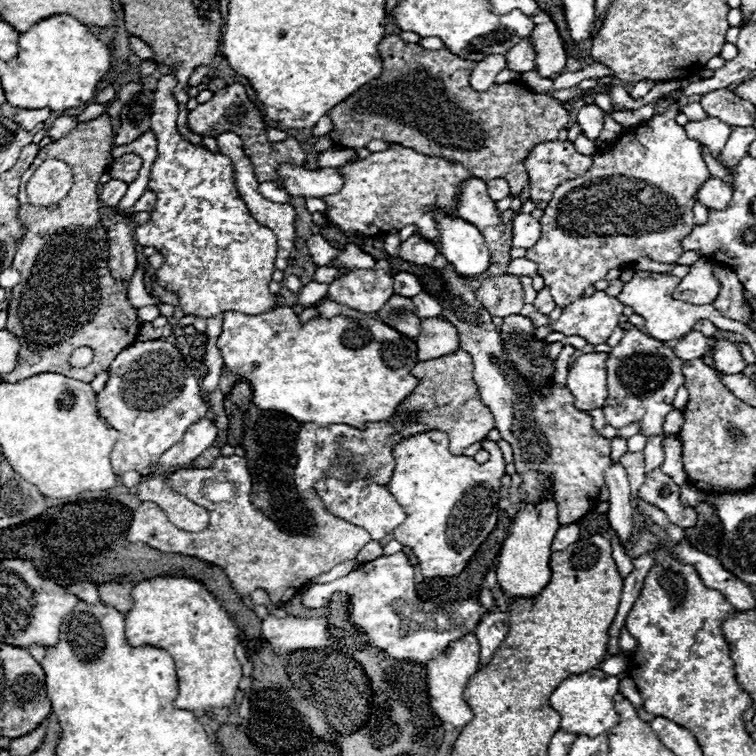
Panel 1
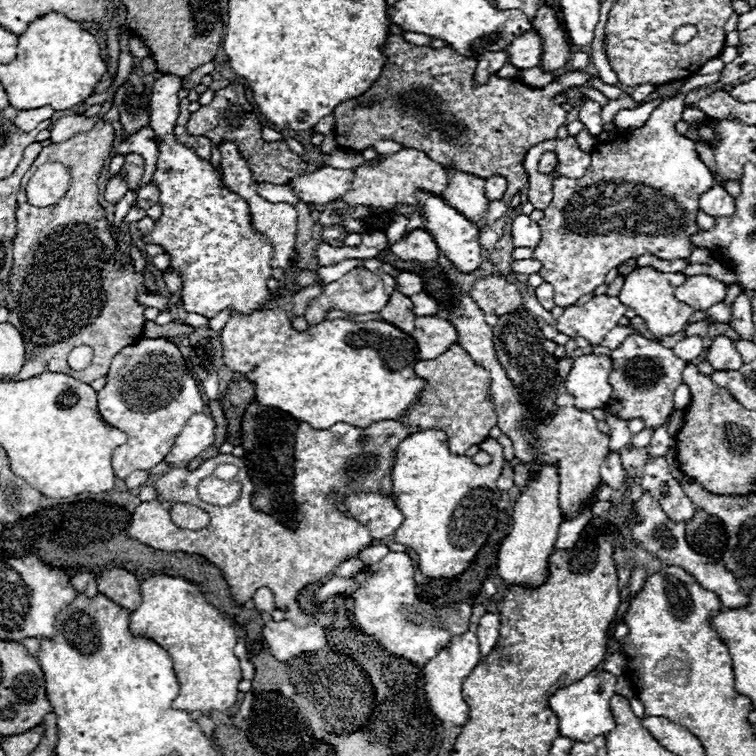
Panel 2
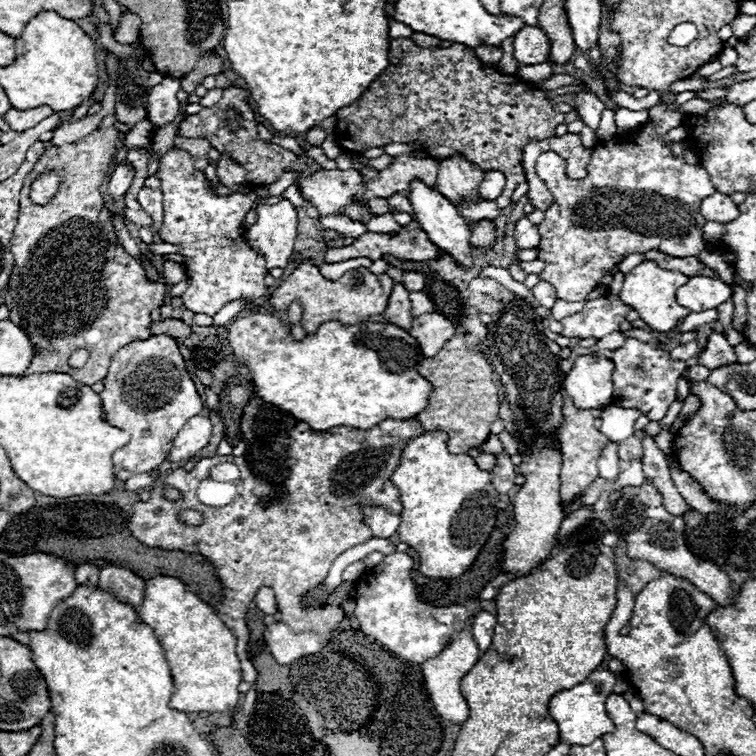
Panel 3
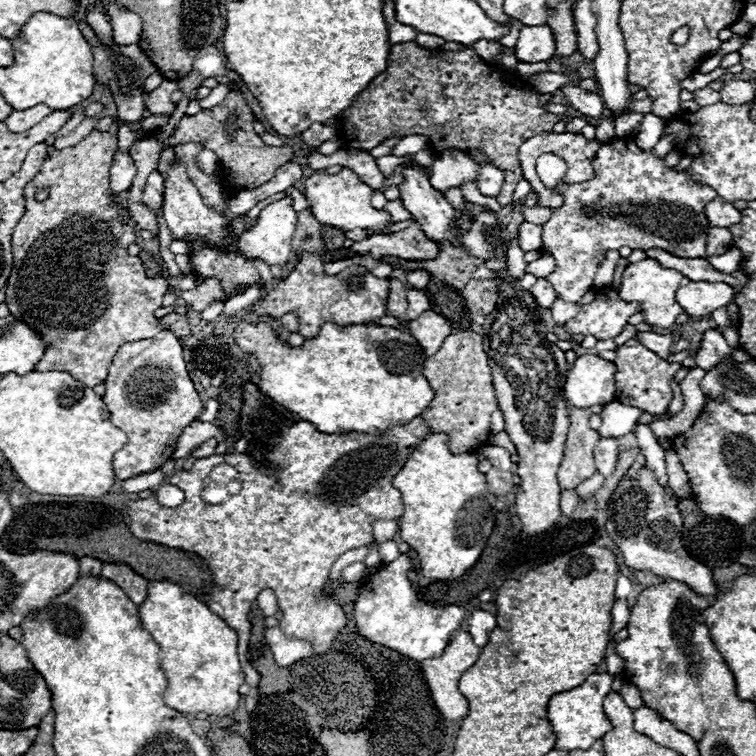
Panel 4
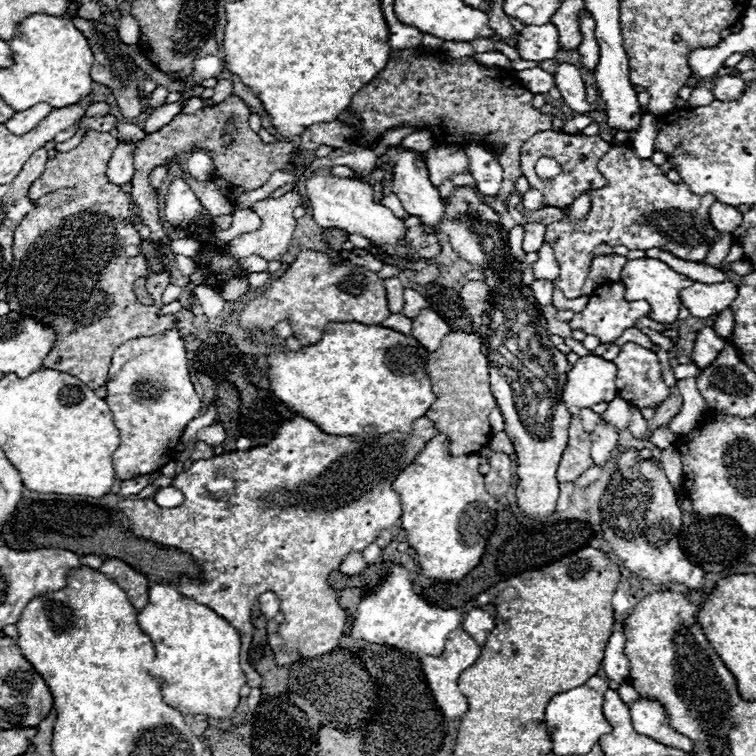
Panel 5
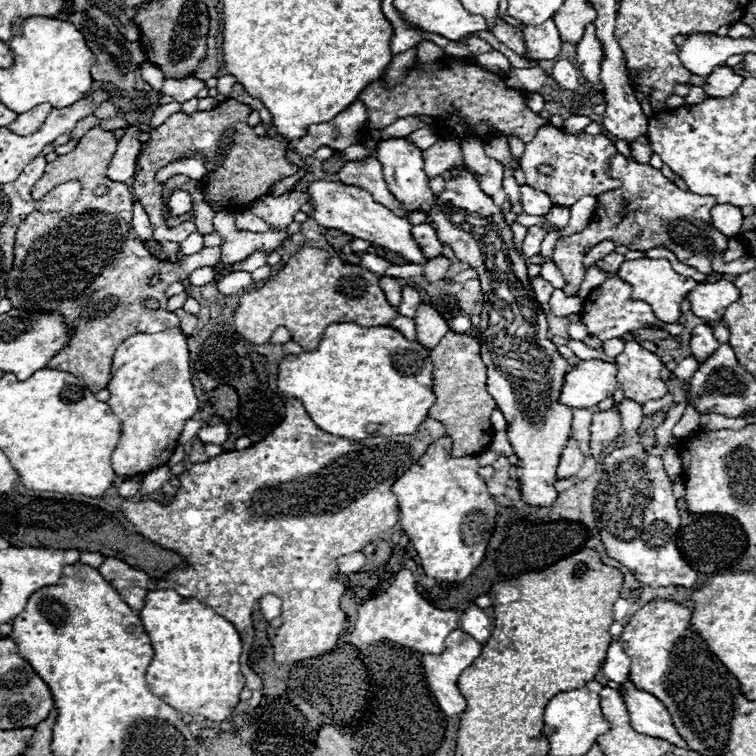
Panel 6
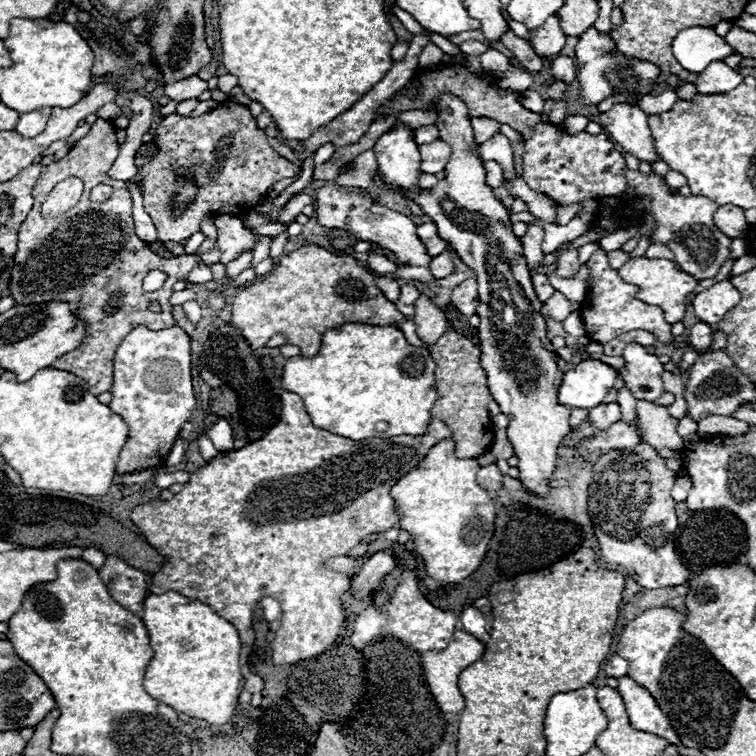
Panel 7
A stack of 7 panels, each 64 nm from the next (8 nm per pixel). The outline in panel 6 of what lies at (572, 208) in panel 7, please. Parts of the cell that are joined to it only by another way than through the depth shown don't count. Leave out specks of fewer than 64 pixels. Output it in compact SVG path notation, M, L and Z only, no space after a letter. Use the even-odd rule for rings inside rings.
M554 206L550 208L548 214L544 214L542 218L554 226L564 226L568 222L568 216L570 216L570 210L564 208L564 206Z

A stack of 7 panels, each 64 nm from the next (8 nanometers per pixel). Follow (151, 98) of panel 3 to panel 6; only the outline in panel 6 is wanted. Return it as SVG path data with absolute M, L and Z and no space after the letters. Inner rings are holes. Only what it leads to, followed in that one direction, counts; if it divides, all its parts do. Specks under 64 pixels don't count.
M145 62L140 66L141 77L144 81L152 86L152 89L156 92L161 93L161 88L163 86L164 75L160 71L153 71L152 74L148 74L148 69L159 69L150 62Z

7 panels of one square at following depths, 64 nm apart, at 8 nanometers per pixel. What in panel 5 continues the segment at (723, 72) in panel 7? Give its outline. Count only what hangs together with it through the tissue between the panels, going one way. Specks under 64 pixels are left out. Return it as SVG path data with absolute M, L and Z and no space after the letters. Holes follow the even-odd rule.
M726 74L726 76L716 76L714 80L716 80L716 84L712 88L712 94L716 98L720 98L722 102L738 100L742 96L744 88L746 88L746 82L742 78L738 78L738 76Z

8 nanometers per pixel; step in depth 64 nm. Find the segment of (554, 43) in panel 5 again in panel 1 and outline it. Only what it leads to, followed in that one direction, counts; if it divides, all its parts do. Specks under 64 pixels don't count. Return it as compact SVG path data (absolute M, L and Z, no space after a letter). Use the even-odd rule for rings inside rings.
M524 38L520 44L516 44L516 48L508 50L506 68L510 68L512 72L518 72L518 74L534 70L534 50L532 50L528 38Z

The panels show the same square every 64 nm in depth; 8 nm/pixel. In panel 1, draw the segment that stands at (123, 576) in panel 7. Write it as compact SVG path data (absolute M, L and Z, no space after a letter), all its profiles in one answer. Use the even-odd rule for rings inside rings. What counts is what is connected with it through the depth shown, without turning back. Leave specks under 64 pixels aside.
M114 582L114 584L100 584L100 602L106 606L116 608L118 612L126 614L128 608L132 608L132 598L130 598L132 584L130 582Z

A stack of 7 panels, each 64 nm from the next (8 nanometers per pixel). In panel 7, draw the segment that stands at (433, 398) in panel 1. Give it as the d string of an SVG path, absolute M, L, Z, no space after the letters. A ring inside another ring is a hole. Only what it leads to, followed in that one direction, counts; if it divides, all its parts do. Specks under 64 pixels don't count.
M448 330L434 346L430 346L430 354L436 362L434 380L438 392L438 400L430 414L448 424L458 458L480 458L490 450L494 436L494 424L488 414L490 392L486 386L486 372L480 364L480 348L466 336Z

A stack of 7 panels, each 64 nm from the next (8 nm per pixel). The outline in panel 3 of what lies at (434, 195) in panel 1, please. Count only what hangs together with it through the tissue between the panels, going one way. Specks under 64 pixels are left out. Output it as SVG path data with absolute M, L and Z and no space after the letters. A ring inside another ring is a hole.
M404 152L392 160L386 170L378 170L378 180L362 180L364 194L360 200L368 202L372 198L388 200L392 194L410 196L410 182L420 180L428 188L436 188L438 162L432 158L414 158L410 152Z

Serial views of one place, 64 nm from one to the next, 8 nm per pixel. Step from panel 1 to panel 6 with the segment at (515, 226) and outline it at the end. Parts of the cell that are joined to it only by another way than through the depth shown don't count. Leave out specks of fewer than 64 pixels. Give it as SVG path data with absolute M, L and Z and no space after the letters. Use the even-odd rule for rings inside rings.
M530 226L530 228L528 228L528 234L526 234L526 238L524 238L522 252L524 252L526 256L534 256L534 254L538 254L544 236L546 236L546 230L544 230L542 226Z

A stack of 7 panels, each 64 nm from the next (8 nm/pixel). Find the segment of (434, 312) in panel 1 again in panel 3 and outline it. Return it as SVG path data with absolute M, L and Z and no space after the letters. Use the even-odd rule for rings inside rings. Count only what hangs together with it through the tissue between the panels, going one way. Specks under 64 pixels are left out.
M412 292L410 302L412 302L412 316L414 318L420 316L420 314L434 312L434 302L424 292Z

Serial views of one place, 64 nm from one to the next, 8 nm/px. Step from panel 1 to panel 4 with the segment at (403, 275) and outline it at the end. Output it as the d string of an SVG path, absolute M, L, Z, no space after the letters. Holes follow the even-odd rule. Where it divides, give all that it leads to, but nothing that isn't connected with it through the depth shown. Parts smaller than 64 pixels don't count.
M412 270L412 272L408 272L406 280L408 280L410 288L422 290L430 282L430 272L426 272L426 270Z

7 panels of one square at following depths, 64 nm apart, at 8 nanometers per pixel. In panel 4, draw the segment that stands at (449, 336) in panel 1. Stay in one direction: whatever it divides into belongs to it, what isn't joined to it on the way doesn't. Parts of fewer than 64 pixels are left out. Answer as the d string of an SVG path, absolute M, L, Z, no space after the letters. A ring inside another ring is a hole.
M428 310L420 318L410 320L408 332L424 348L424 354L432 356L432 354L436 354L440 350L442 342L454 332L454 328L452 328L452 324L444 316Z

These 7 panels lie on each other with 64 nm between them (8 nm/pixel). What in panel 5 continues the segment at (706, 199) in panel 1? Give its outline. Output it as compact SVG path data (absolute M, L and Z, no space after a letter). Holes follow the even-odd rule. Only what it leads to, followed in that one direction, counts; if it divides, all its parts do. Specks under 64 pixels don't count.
M716 200L710 206L710 222L718 232L732 232L742 222L742 214L734 206Z

